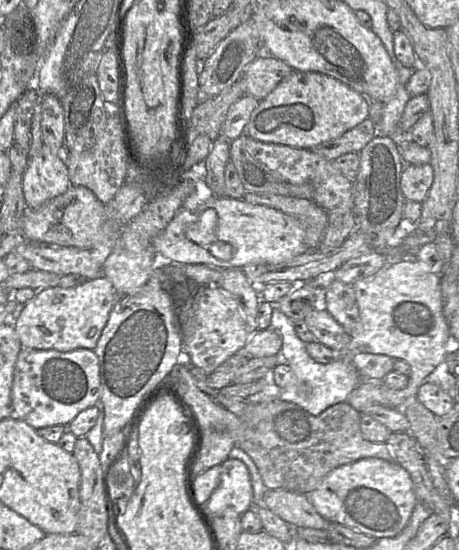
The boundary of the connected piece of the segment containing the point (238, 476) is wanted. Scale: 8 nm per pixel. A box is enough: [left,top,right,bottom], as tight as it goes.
[205,458,253,522]

